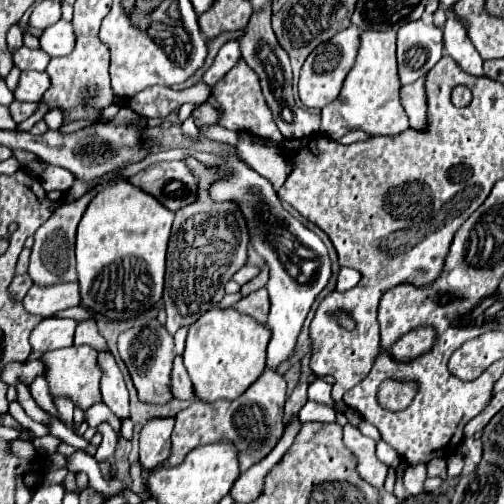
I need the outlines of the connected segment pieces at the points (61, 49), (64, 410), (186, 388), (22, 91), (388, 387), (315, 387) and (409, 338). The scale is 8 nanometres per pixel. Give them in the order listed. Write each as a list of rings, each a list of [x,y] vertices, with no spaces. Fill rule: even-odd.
[[[60,19],[56,25],[50,25],[40,35],[40,49],[50,57],[66,55],[74,49],[74,29],[72,23]]]
[[[54,401],[56,403],[56,409],[58,409],[58,415],[62,419],[62,423],[72,429],[72,413],[74,413],[74,405],[70,405],[70,401]]]
[[[180,355],[174,359],[174,365],[172,365],[172,373],[170,373],[170,389],[172,389],[174,397],[194,401],[190,377],[188,377],[184,365],[182,365],[182,357],[180,357]]]
[[[22,71],[20,81],[14,89],[16,101],[40,101],[42,93],[48,89],[48,75],[40,71]]]
[[[386,379],[378,387],[378,403],[390,411],[402,411],[412,403],[416,393],[418,393],[418,385],[414,381]]]
[[[316,379],[310,383],[310,389],[308,389],[308,397],[310,401],[316,401],[316,403],[324,403],[328,407],[332,407],[332,397],[330,397],[330,389],[332,385],[322,381],[322,379]]]
[[[424,327],[424,329],[416,329],[408,335],[402,337],[402,343],[398,341],[394,345],[394,357],[404,361],[404,359],[410,359],[410,357],[416,357],[424,351],[430,349],[430,345],[434,343],[434,331]]]

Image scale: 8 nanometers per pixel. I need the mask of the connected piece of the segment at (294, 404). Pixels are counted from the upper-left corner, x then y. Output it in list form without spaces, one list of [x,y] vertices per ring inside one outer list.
[[[298,383],[292,391],[292,395],[286,399],[286,407],[284,407],[284,421],[288,423],[290,417],[294,413],[300,411],[300,407],[306,403],[306,389],[308,389],[308,383]]]

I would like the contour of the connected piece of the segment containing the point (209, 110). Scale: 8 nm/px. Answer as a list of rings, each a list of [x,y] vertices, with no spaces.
[[[206,101],[206,103],[200,103],[194,111],[192,111],[192,117],[194,117],[194,121],[196,121],[196,125],[198,127],[202,127],[202,125],[212,125],[212,123],[216,123],[216,119],[218,119],[218,111]]]

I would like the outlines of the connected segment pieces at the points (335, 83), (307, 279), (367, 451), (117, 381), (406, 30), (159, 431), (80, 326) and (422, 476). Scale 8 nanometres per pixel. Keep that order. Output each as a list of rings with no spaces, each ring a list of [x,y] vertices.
[[[356,25],[346,27],[344,31],[336,33],[330,41],[318,45],[308,59],[302,65],[302,73],[300,73],[300,83],[298,83],[298,95],[300,101],[306,107],[312,109],[322,109],[324,105],[328,105],[330,101],[334,101],[340,93],[342,81],[348,75],[348,71],[352,69],[354,61],[356,61],[356,53],[360,49],[360,29]]]
[[[220,153],[218,159],[220,165],[208,165],[208,169],[222,175],[210,185],[210,199],[232,201],[240,209],[248,225],[250,245],[270,269],[270,279],[266,283],[270,295],[266,329],[272,333],[268,343],[268,367],[274,369],[292,355],[306,313],[330,279],[330,257],[320,237],[282,207],[274,185],[266,177],[246,165],[236,153]]]
[[[346,423],[344,425],[344,445],[352,451],[356,459],[356,473],[368,481],[378,491],[384,489],[384,481],[388,475],[388,465],[380,463],[376,457],[376,441],[362,435],[358,427]]]
[[[96,351],[96,353],[98,353],[98,365],[102,369],[102,379],[100,379],[102,401],[116,417],[120,419],[128,417],[128,389],[114,361],[114,355],[110,351]]]
[[[410,21],[398,29],[398,75],[400,83],[412,83],[424,77],[444,55],[442,29],[424,21]]]
[[[150,417],[140,431],[140,463],[146,469],[162,463],[170,451],[170,433],[174,429],[174,417]]]
[[[84,319],[84,321],[76,323],[74,343],[78,343],[78,345],[86,343],[94,349],[106,349],[106,341],[100,337],[94,319]]]
[[[410,465],[402,477],[404,481],[404,487],[408,493],[418,493],[422,487],[424,487],[424,481],[426,481],[426,465]]]

